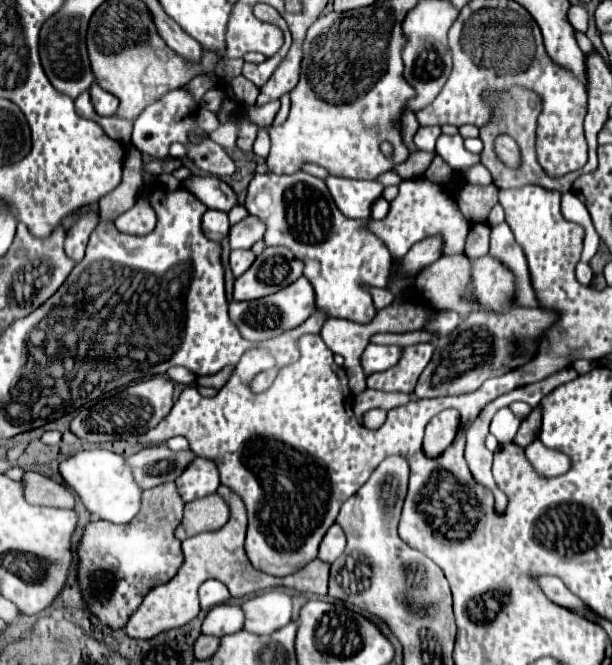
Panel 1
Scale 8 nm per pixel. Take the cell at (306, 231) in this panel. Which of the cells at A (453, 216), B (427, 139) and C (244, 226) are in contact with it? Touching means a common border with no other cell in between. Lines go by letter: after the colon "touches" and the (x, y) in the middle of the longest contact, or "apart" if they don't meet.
A: touches (380, 239)
B: apart
C: touches (260, 222)

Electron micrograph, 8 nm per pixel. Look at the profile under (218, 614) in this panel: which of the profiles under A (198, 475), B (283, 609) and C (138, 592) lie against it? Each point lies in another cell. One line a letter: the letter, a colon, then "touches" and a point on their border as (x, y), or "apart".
A: apart
B: touches (244, 614)
C: apart

